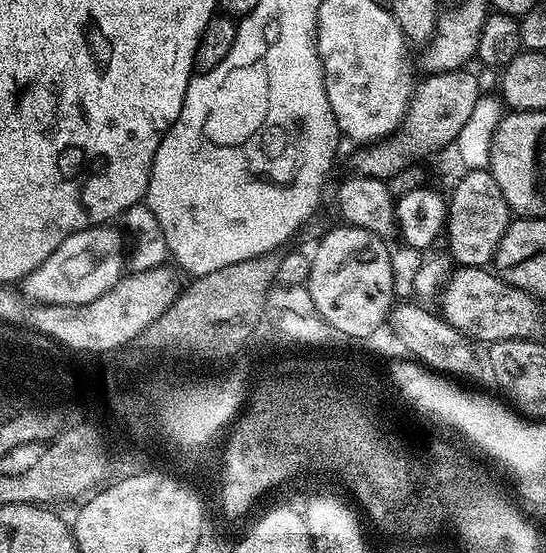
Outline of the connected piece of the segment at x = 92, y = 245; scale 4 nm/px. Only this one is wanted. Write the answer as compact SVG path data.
M115 225L87 227L83 231L74 231L68 239L61 241L53 253L33 273L29 273L21 281L21 290L30 300L49 305L85 305L89 301L97 301L101 293L109 293L113 285L125 274L123 268L123 235Z

